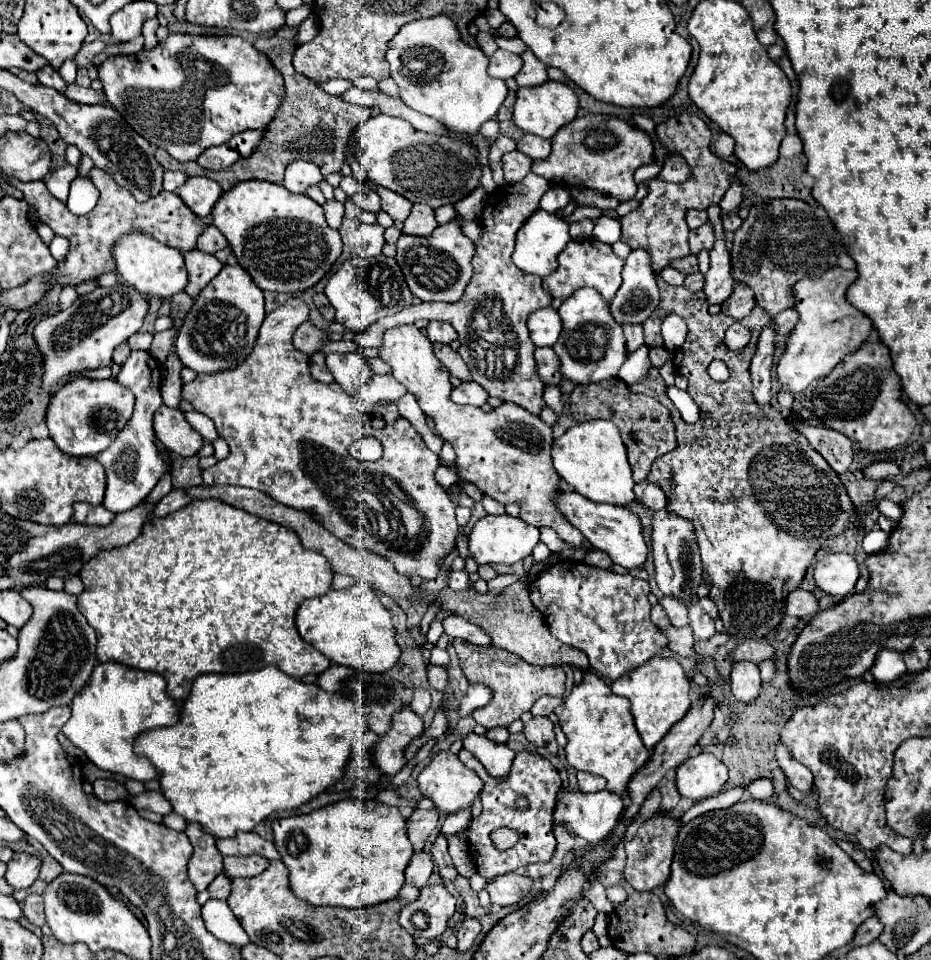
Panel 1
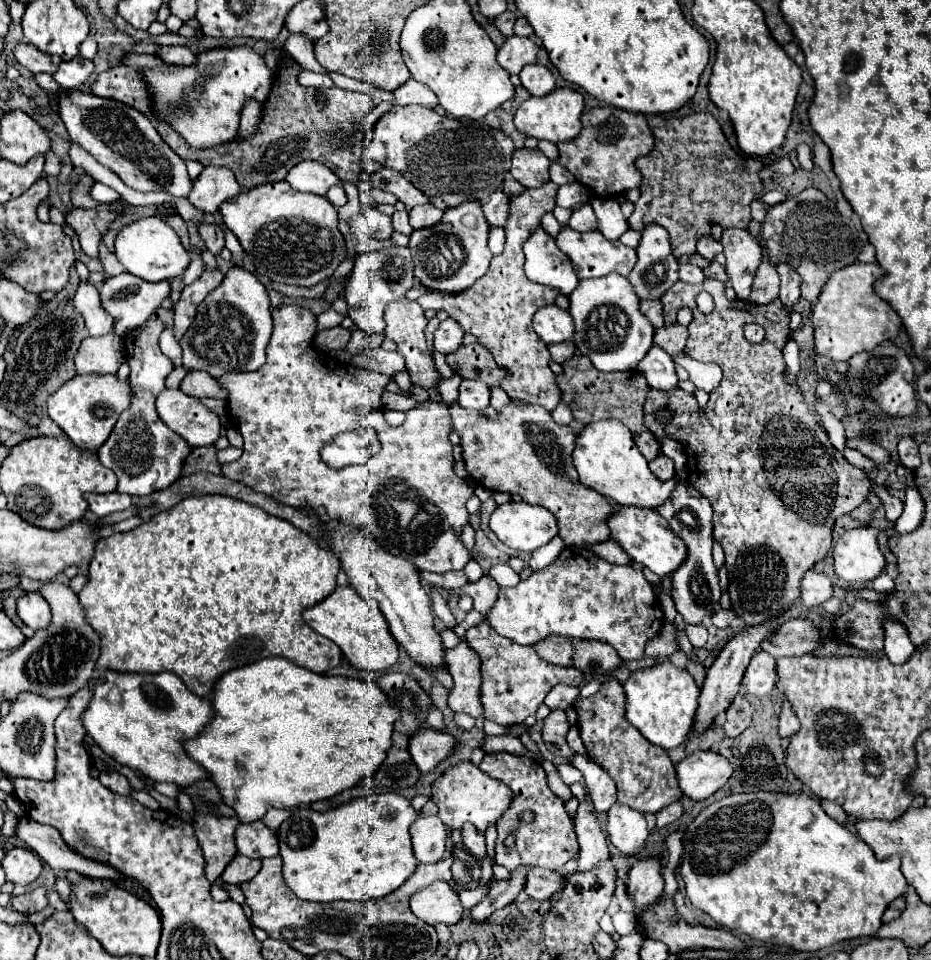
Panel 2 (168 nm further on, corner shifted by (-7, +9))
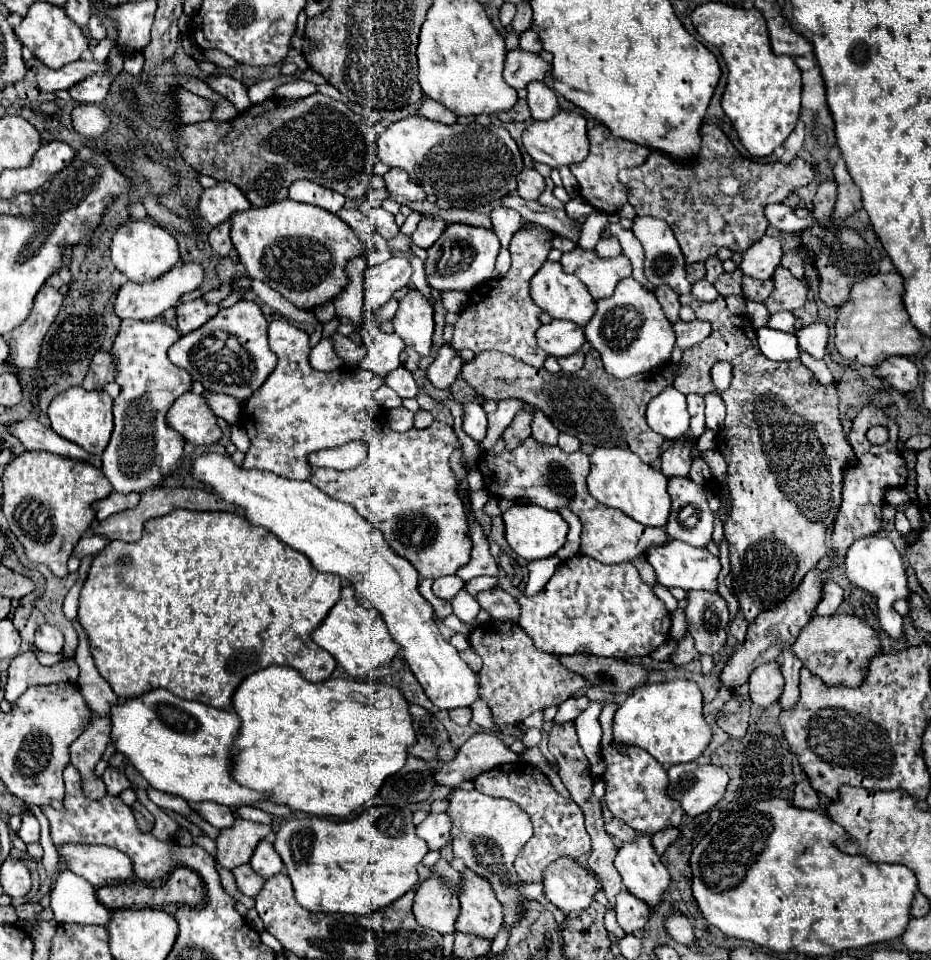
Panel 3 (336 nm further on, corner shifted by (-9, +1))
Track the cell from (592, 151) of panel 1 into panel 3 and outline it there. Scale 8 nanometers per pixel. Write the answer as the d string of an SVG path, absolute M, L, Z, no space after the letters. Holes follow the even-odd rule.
M597 124L597 126L593 126L589 130L589 142L591 142L589 156L581 164L571 166L571 172L573 172L573 176L579 182L581 196L593 208L597 208L601 212L607 212L607 214L615 214L615 212L621 210L623 204L627 204L625 186L621 186L617 182L617 170L641 166L647 160L647 156L649 156L649 148L643 148L643 146L637 146L635 142L629 142L629 140L613 136L603 124Z

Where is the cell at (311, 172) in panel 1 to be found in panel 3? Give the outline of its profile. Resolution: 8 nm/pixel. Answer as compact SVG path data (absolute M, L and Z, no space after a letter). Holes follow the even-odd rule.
M305 180L293 182L293 186L289 186L289 198L295 202L305 202L305 204L325 208L333 214L337 214L345 204L345 198L341 194L337 194L329 188L317 186L315 182L305 182Z

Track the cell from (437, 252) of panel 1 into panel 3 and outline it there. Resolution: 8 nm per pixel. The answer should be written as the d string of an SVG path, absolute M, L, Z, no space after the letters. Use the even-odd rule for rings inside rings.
M449 224L445 234L437 240L433 248L427 250L425 272L429 286L437 290L471 290L491 278L495 258L499 254L499 238L495 232L485 228L475 228L469 224Z

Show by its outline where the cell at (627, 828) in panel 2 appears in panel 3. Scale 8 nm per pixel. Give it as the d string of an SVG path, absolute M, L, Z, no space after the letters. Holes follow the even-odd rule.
M639 836L637 842L625 842L615 858L615 868L623 878L623 888L655 910L671 884L669 870L661 864L651 846L649 836Z

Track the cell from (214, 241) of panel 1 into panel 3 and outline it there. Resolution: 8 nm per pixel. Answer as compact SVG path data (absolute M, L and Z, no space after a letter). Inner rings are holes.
M223 222L221 226L215 226L209 232L209 244L219 256L229 256L229 252L233 250L229 230L231 230L231 222Z

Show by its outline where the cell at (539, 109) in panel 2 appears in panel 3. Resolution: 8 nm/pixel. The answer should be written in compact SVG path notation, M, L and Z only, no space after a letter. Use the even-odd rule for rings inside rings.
M559 110L555 114L555 118L551 118L549 122L531 122L523 134L523 146L535 162L549 164L551 168L579 164L587 158L587 152L589 152L589 140L587 140L587 126L585 124L587 122L581 114Z

